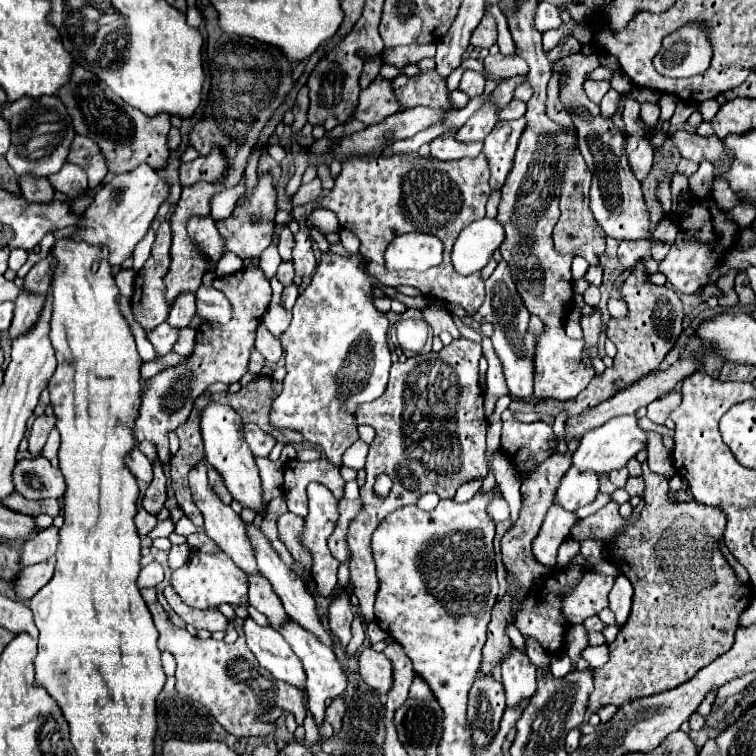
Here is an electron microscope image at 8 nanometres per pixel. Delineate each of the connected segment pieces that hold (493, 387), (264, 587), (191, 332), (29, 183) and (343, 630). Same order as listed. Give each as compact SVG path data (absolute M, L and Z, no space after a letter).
M489 337L481 339L481 347L483 347L483 355L485 355L487 363L489 363L489 369L487 369L487 389L485 389L485 415L491 415L495 411L497 399L503 397L503 395L509 395L509 391L507 391L499 359L497 359L493 347L491 347Z
M247 573L247 581L249 581L249 593L251 593L249 603L257 611L265 613L267 619L269 619L269 623L271 623L271 627L277 629L287 619L285 617L287 613L283 611L283 605L279 601L277 593L273 591L271 583L263 575L259 575L259 573L255 573L255 575Z
M185 327L179 335L179 341L175 343L173 351L179 353L179 355L191 355L193 353L193 347L195 347L195 329L193 327Z
M19 177L19 187L27 201L45 203L53 199L53 187L45 177Z
M349 585L341 595L333 597L331 607L329 607L329 631L343 649L351 641L351 621L353 621L353 611L351 611L353 607L349 603L351 589L353 587Z

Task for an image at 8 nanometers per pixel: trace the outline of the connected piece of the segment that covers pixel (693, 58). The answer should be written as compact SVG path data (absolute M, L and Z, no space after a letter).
M685 25L667 35L653 59L655 69L665 77L693 77L711 63L711 45L699 25Z

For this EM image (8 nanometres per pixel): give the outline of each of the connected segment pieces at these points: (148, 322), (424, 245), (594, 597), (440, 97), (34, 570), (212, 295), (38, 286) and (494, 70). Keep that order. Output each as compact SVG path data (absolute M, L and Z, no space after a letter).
M163 221L157 229L157 239L155 239L155 245L151 249L151 257L145 261L143 269L137 273L135 277L135 291L133 291L133 297L131 297L131 311L133 311L133 317L141 323L141 327L149 333L151 329L155 329L159 323L167 321L169 319L169 301L165 297L165 273L169 271L169 249L171 249L171 225L169 221Z
M433 233L397 235L385 249L385 269L427 271L443 261L443 241Z
M587 571L579 585L575 585L565 597L563 597L563 615L569 625L583 623L587 617L597 615L601 609L605 609L607 595L613 587L615 577L599 575Z
M437 71L419 73L417 77L407 77L405 73L401 73L393 79L393 91L401 107L449 107L445 79L441 79Z
M51 557L43 563L25 567L19 573L19 577L15 577L11 581L15 595L21 597L21 599L31 599L43 585L49 583L49 579L53 577L53 567L55 567L55 557Z
M201 285L195 295L197 295L197 311L205 321L223 323L223 325L229 323L229 317L233 315L233 311L231 311L229 299L221 291Z
M47 257L47 259L41 259L39 263L35 263L35 265L31 267L31 271L25 275L25 285L23 285L23 289L31 291L31 293L45 295L47 289L49 289L49 277L51 277L51 269L53 269L53 267L49 267L49 265L53 265L49 257Z
M487 55L483 59L485 73L495 75L495 77L515 77L515 75L525 75L529 71L527 63L515 55L515 57L503 57L499 55Z

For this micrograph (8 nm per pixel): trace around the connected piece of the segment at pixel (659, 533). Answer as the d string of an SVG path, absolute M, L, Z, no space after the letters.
M647 460L642 466L645 483L643 507L635 523L625 523L623 531L613 541L613 519L623 519L615 513L613 501L599 509L595 515L581 519L573 525L569 539L603 541L609 559L617 563L619 571L633 585L633 607L629 619L619 629L615 641L609 645L609 661L595 669L595 689L587 699L587 711L597 713L605 705L621 707L627 701L657 695L669 691L687 679L691 679L697 669L703 669L719 655L727 653L733 645L733 635L737 629L737 619L753 599L753 591L739 583L735 571L719 551L719 537L725 529L725 515L715 509L701 505L697 501L689 503L669 503L667 501L667 479L649 471Z

